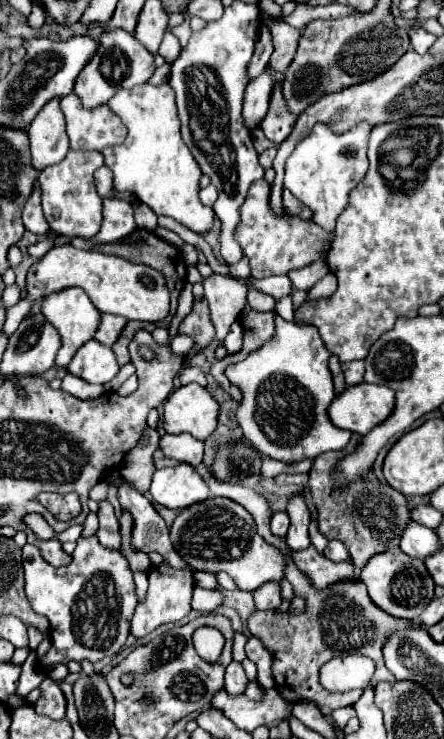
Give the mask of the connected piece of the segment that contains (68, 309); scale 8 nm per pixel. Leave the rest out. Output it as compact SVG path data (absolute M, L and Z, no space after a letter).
M64 289L64 293L52 293L52 297L46 297L44 299L44 305L42 305L42 313L48 315L50 321L54 321L56 329L60 331L62 335L62 347L58 351L58 357L56 357L56 365L58 367L66 367L76 349L80 349L80 345L84 345L86 341L90 341L100 325L100 311L92 305L92 301L88 301L88 295L82 291L82 289Z

